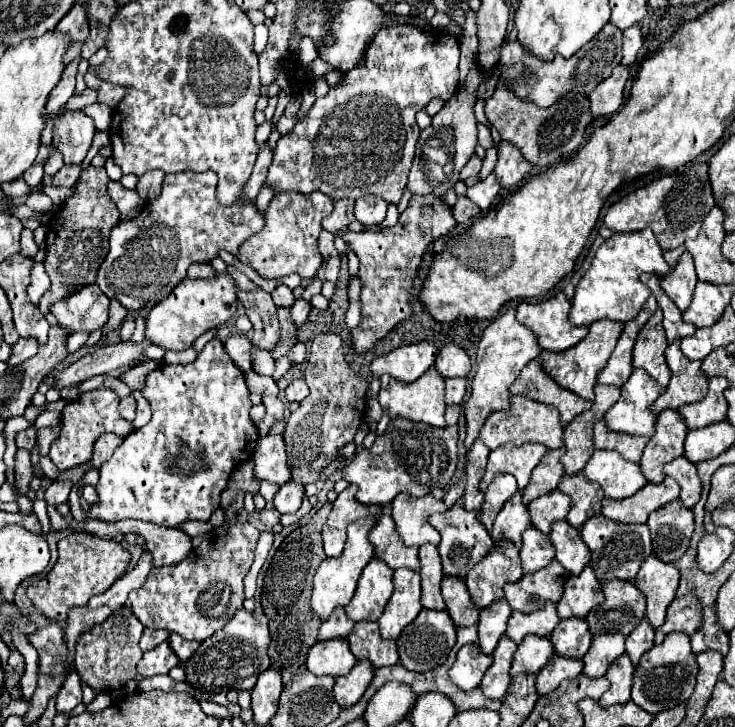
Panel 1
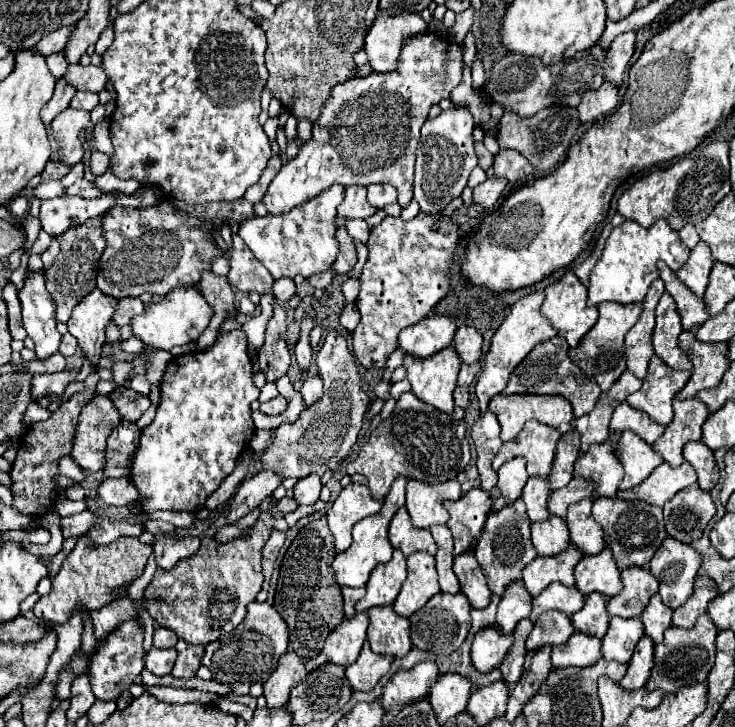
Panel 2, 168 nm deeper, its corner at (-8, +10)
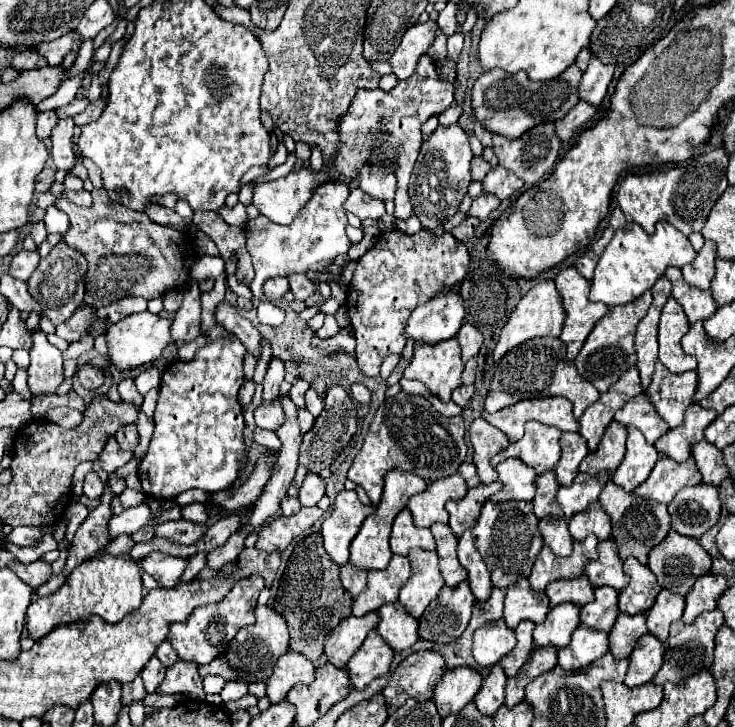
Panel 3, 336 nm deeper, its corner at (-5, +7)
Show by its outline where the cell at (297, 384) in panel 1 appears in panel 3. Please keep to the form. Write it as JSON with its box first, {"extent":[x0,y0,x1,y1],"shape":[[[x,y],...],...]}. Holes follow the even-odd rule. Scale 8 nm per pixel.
{"extent":[305,387,323,417],"shape":[[[313,387],[305,393],[305,407],[313,417],[319,417],[319,413],[323,409],[323,399],[319,397],[319,393]]]}

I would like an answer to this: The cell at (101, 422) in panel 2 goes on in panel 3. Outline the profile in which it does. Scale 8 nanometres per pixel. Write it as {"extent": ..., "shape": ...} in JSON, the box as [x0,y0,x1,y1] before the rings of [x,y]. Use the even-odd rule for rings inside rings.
{"extent":[99,437,133,473],"shape":[[[109,437],[107,443],[105,443],[105,447],[103,447],[103,451],[101,451],[101,455],[99,455],[99,465],[101,465],[103,471],[113,473],[115,469],[123,467],[123,465],[129,463],[131,459],[133,459],[133,453],[123,453],[123,451],[119,449],[117,441],[115,441],[113,437]]]}

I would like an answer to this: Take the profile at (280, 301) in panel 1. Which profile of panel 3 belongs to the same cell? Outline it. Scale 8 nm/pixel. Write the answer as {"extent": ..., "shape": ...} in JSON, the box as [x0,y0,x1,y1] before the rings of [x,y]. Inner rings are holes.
{"extent":[263,277,289,301],"shape":[[[273,277],[263,283],[263,293],[267,301],[279,301],[289,291],[287,277]]]}

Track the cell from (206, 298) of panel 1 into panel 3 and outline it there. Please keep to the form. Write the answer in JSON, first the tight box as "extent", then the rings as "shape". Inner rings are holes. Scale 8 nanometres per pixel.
{"extent":[107,311,173,369],"shape":[[[149,311],[133,313],[133,315],[121,319],[119,323],[111,325],[107,329],[111,363],[117,365],[119,369],[133,369],[133,367],[139,367],[139,365],[145,365],[145,363],[151,363],[151,361],[159,359],[161,353],[171,343],[171,325],[173,325],[171,317],[155,315],[155,313],[149,313]]]}

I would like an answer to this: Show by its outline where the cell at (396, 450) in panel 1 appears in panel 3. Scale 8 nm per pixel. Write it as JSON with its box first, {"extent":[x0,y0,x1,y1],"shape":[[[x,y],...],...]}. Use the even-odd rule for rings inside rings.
{"extent":[349,391,467,505],"shape":[[[399,391],[395,397],[385,399],[385,403],[377,409],[363,447],[349,469],[349,479],[365,489],[373,505],[379,505],[383,495],[383,477],[387,471],[401,469],[405,473],[419,475],[425,481],[445,479],[457,473],[465,455],[467,445],[461,415],[443,417],[423,395]]]}

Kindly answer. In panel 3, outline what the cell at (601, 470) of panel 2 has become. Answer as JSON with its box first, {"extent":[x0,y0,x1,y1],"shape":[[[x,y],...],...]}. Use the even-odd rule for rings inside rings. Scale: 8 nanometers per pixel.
{"extent":[579,423,627,475],"shape":[[[611,423],[605,429],[605,435],[597,447],[597,451],[589,453],[581,465],[579,471],[587,475],[599,475],[607,471],[609,475],[615,475],[617,467],[621,465],[621,459],[625,457],[625,439],[627,439],[627,429],[621,423]]]}

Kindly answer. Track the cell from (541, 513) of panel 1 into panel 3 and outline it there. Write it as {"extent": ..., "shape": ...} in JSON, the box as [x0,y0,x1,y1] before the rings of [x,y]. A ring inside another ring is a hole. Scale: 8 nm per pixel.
{"extent":[557,473,603,519],"shape":[[[579,473],[575,481],[569,487],[559,487],[557,491],[557,503],[561,505],[565,519],[571,515],[585,511],[591,501],[597,501],[599,491],[603,489],[603,479],[601,477],[591,477],[585,473]]]}

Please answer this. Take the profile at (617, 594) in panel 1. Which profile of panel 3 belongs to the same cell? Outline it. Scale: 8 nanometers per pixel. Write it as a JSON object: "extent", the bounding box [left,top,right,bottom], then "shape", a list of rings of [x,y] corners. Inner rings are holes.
{"extent":[619,557,661,615],"shape":[[[633,557],[625,559],[623,571],[629,575],[629,585],[619,593],[619,611],[627,615],[645,613],[653,605],[657,593],[661,591],[661,585],[657,583],[649,567],[641,565]]]}

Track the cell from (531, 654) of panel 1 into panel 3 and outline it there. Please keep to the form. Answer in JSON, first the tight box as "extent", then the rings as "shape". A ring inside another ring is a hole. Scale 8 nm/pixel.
{"extent":[533,603,579,649],"shape":[[[571,603],[557,605],[547,613],[547,619],[535,627],[533,641],[537,647],[553,645],[561,649],[569,645],[569,639],[577,625],[579,625],[579,607]]]}

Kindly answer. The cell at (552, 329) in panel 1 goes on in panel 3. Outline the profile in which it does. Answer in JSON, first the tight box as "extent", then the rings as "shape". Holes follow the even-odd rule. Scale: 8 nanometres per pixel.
{"extent":[555,267,609,359],"shape":[[[575,267],[563,269],[555,277],[555,285],[565,309],[561,341],[567,345],[567,359],[573,359],[581,351],[593,325],[607,313],[609,307],[589,301],[589,281],[585,281]]]}

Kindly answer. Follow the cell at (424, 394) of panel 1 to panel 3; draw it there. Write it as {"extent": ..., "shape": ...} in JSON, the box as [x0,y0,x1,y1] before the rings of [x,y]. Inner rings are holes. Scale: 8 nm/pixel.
{"extent":[403,337,461,403],"shape":[[[453,337],[437,345],[415,343],[415,353],[403,377],[421,381],[435,397],[447,403],[451,401],[451,391],[461,385],[461,371],[461,347]]]}

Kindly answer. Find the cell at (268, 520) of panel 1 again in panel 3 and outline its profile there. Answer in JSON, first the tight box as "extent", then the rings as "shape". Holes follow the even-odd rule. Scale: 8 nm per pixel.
{"extent":[281,497,301,517],"shape":[[[283,497],[283,501],[281,501],[281,511],[283,511],[285,517],[297,513],[299,509],[301,509],[301,505],[299,505],[299,499],[297,499],[297,497]]]}

